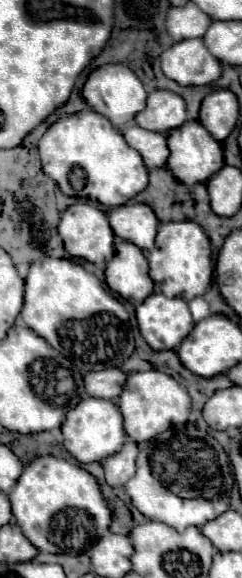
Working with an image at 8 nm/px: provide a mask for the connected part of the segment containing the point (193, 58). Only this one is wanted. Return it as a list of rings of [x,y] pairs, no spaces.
[[[185,39],[161,53],[163,73],[179,85],[207,85],[221,77],[221,63],[207,51],[203,39]]]

